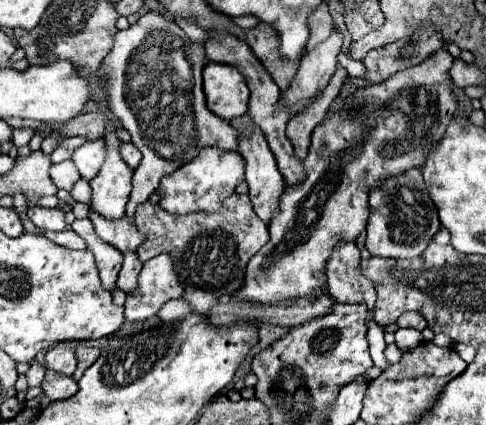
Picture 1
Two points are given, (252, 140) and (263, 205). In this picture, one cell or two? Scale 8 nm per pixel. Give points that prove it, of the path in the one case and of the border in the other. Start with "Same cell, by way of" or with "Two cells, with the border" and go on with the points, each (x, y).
Same cell, by way of (271, 188)

